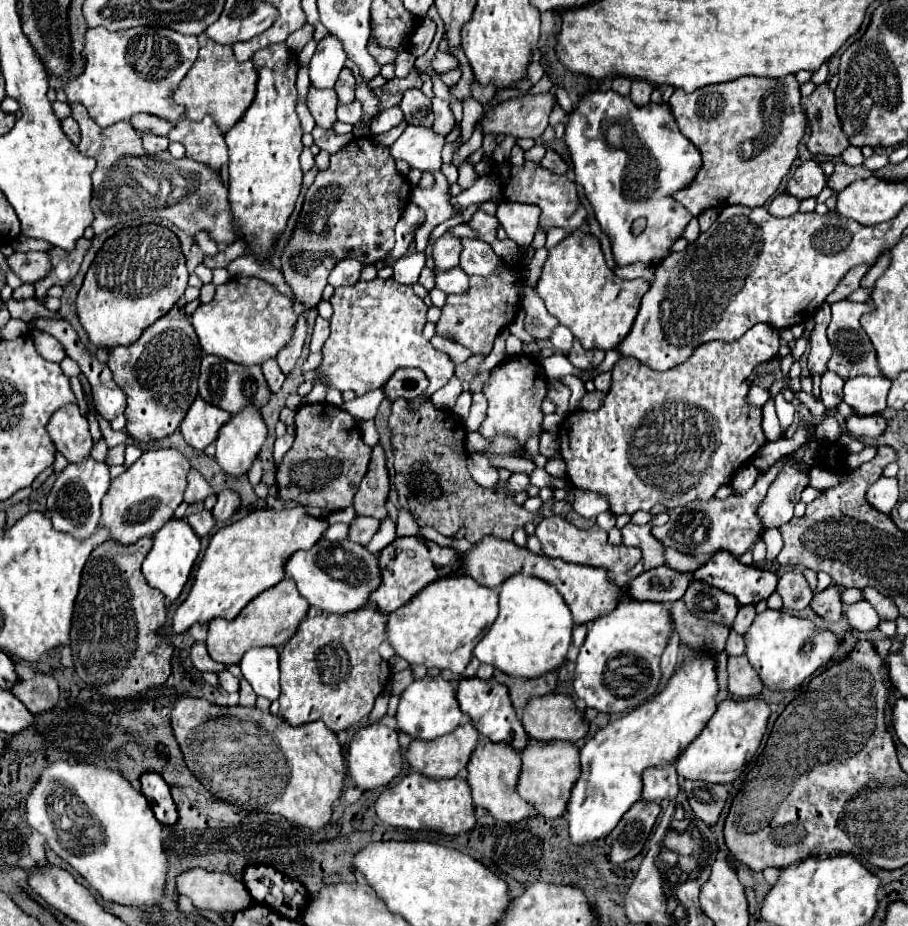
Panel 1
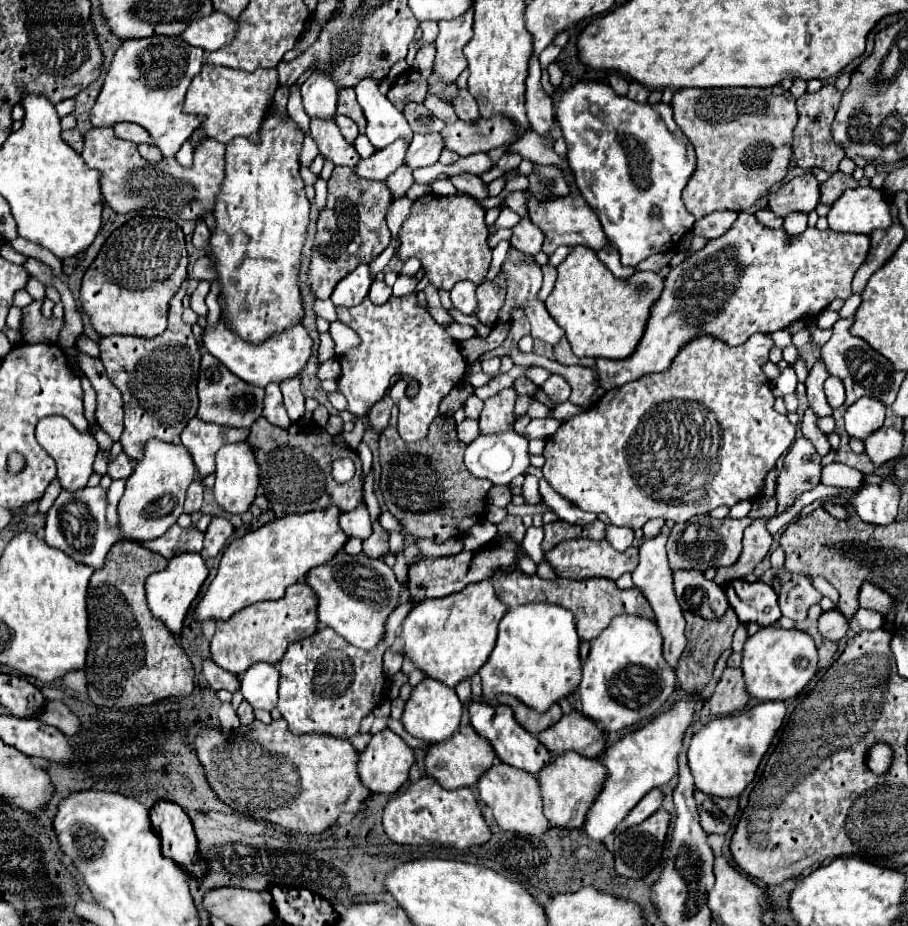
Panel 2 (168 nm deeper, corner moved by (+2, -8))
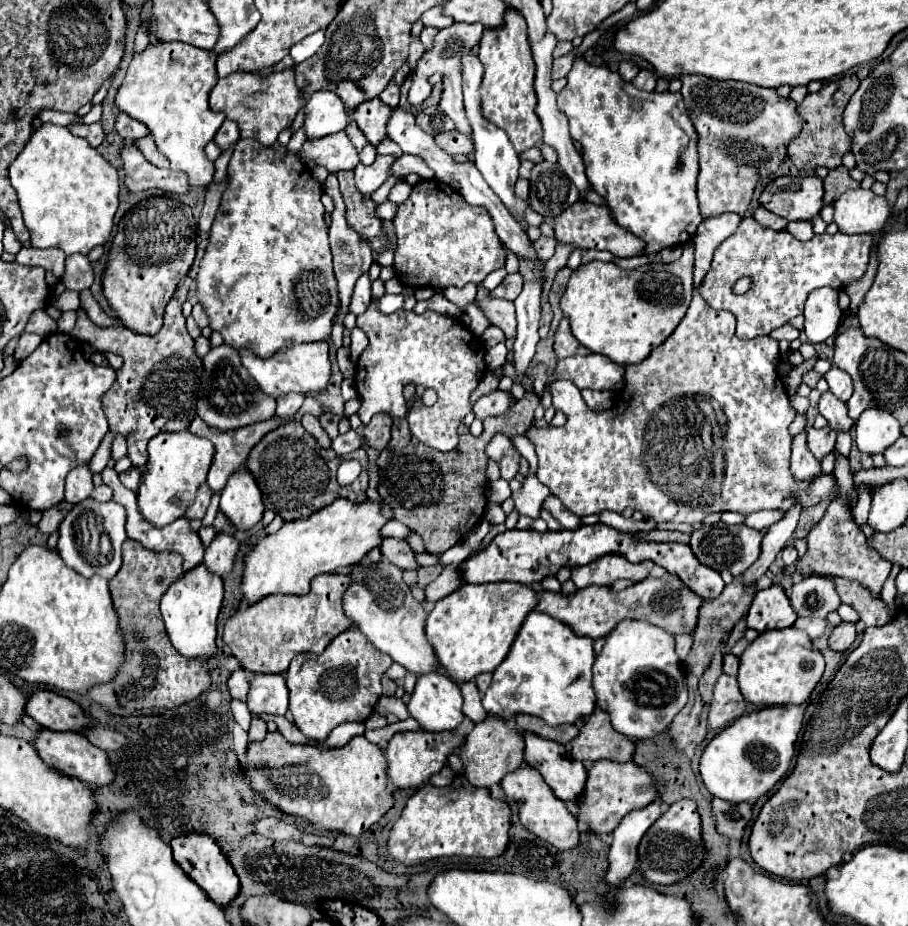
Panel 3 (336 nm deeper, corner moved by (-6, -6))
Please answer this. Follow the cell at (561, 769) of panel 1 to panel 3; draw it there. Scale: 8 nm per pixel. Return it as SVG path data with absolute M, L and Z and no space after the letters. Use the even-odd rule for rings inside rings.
M597 760L587 768L587 782L583 796L573 804L573 814L577 822L585 822L587 828L595 834L609 834L617 828L621 818L641 806L647 806L653 798L657 798L657 784L651 774L643 768L629 762L613 762L613 760Z

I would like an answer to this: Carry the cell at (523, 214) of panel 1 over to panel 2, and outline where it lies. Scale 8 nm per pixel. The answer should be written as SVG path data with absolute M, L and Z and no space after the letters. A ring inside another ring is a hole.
M523 218L523 220L513 228L511 244L513 244L517 250L535 256L535 254L541 250L543 232L541 232L529 218Z

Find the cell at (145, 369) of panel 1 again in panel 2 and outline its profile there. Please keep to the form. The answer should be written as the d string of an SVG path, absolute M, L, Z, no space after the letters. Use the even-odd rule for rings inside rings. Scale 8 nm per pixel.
M199 258L185 278L179 292L169 302L167 330L155 338L131 338L121 334L111 334L111 338L101 338L101 362L105 364L107 376L113 386L123 396L125 410L125 430L121 436L123 452L131 460L143 458L143 446L149 438L159 438L163 442L175 442L183 432L187 422L197 414L197 378L201 352L197 340L181 320L183 296L187 292L189 280L215 280L215 268L209 258Z

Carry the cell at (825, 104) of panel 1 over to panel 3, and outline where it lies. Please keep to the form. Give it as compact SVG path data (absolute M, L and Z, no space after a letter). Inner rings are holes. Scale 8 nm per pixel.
M845 74L833 82L823 84L823 88L815 94L807 94L805 100L799 104L799 114L803 118L803 130L801 134L789 144L789 158L797 168L817 168L825 166L829 170L841 166L843 154L851 150L851 140L843 130L843 110L851 96L855 94L859 86L859 80L855 74Z

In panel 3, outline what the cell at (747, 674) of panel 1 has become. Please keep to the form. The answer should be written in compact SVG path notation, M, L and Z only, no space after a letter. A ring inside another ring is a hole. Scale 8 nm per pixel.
M721 674L721 678L715 684L713 700L711 700L711 710L709 710L709 724L711 728L719 730L729 726L733 720L743 716L747 708L745 698L741 696L737 676Z

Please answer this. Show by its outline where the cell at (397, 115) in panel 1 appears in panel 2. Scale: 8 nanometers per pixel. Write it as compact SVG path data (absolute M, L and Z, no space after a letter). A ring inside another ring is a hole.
M440 133L415 134L413 142L407 150L405 166L415 170L415 168L435 164L443 150L443 138L439 138L439 136L441 136Z

